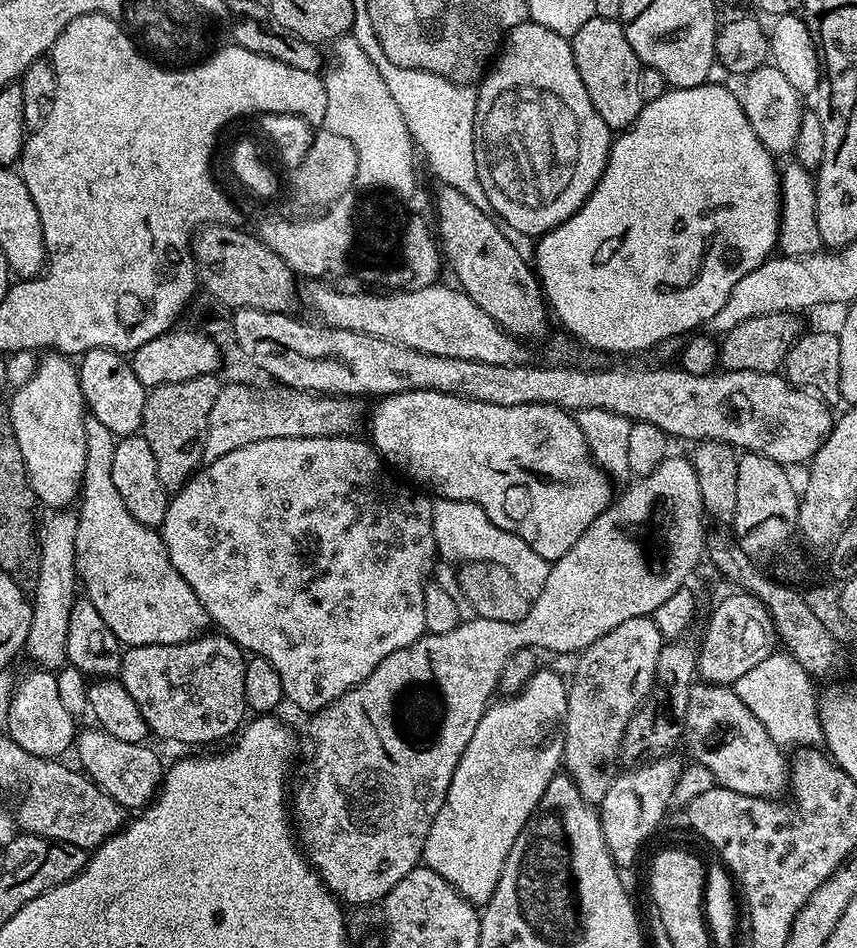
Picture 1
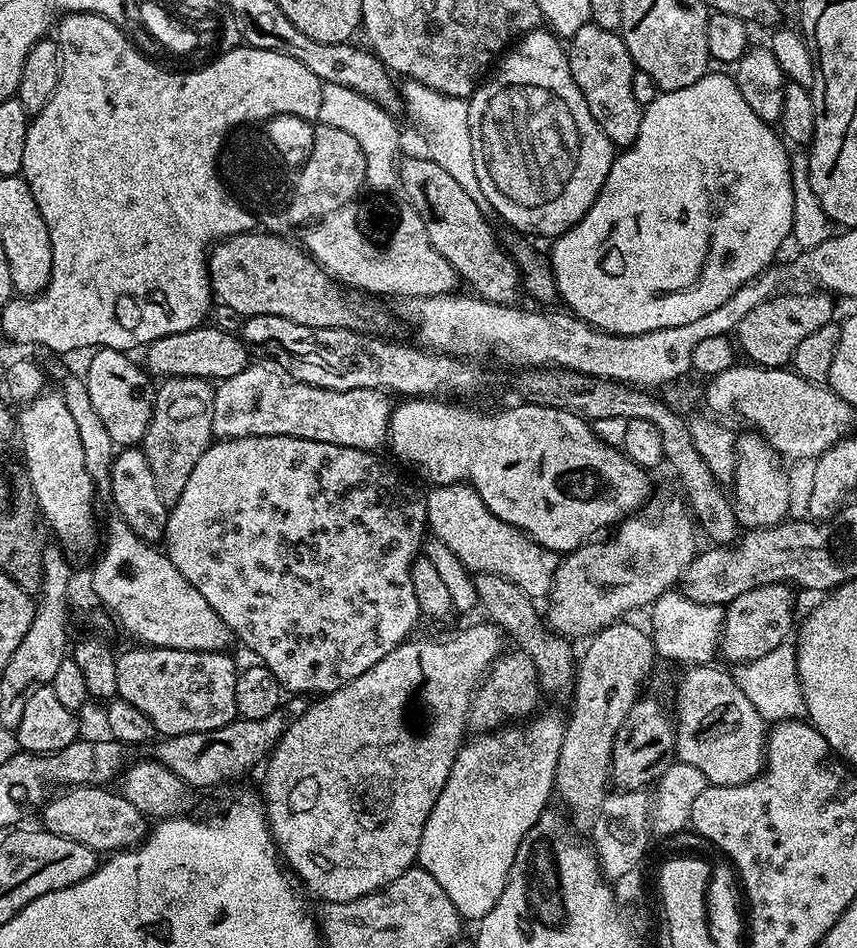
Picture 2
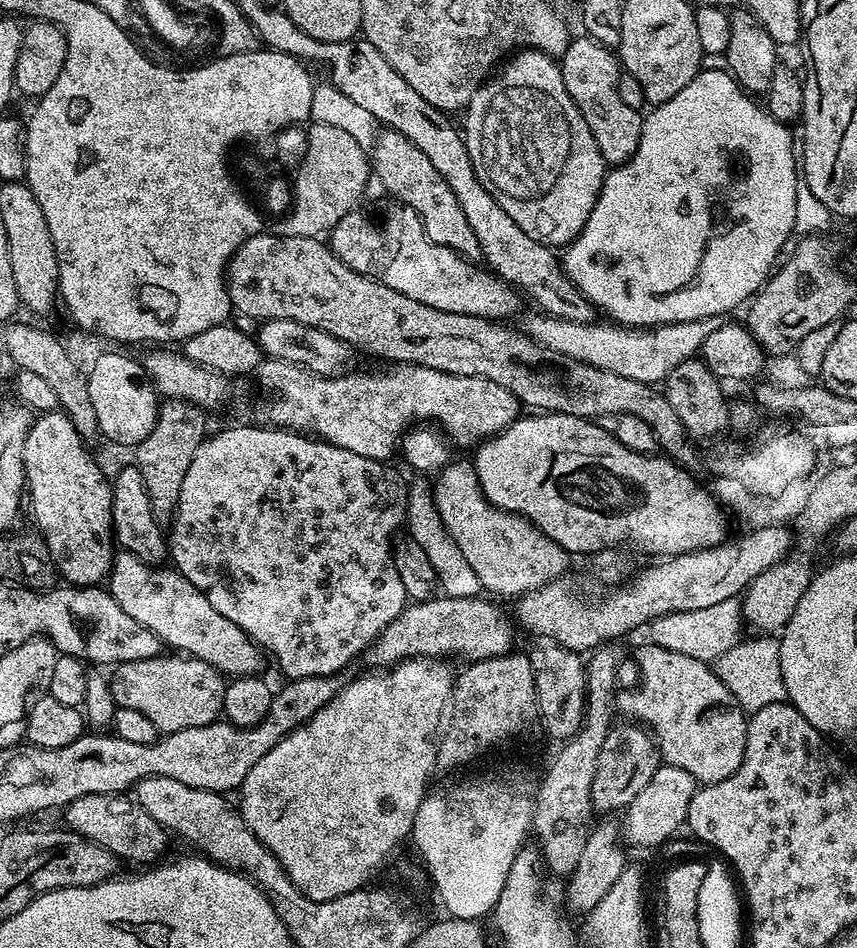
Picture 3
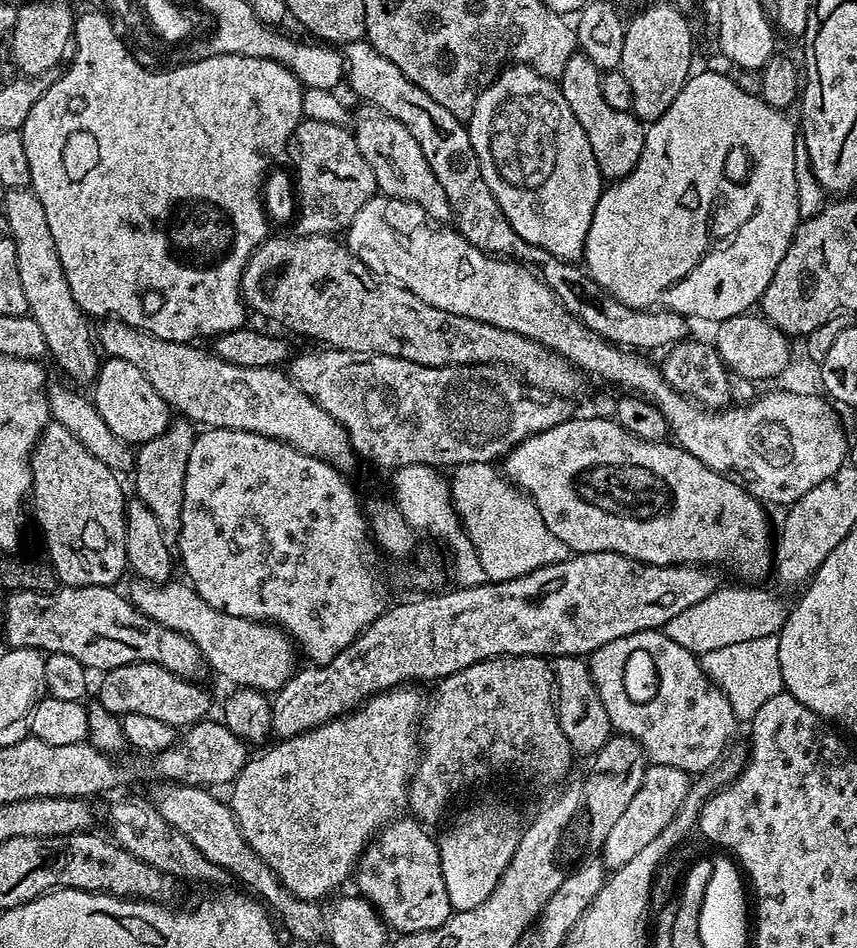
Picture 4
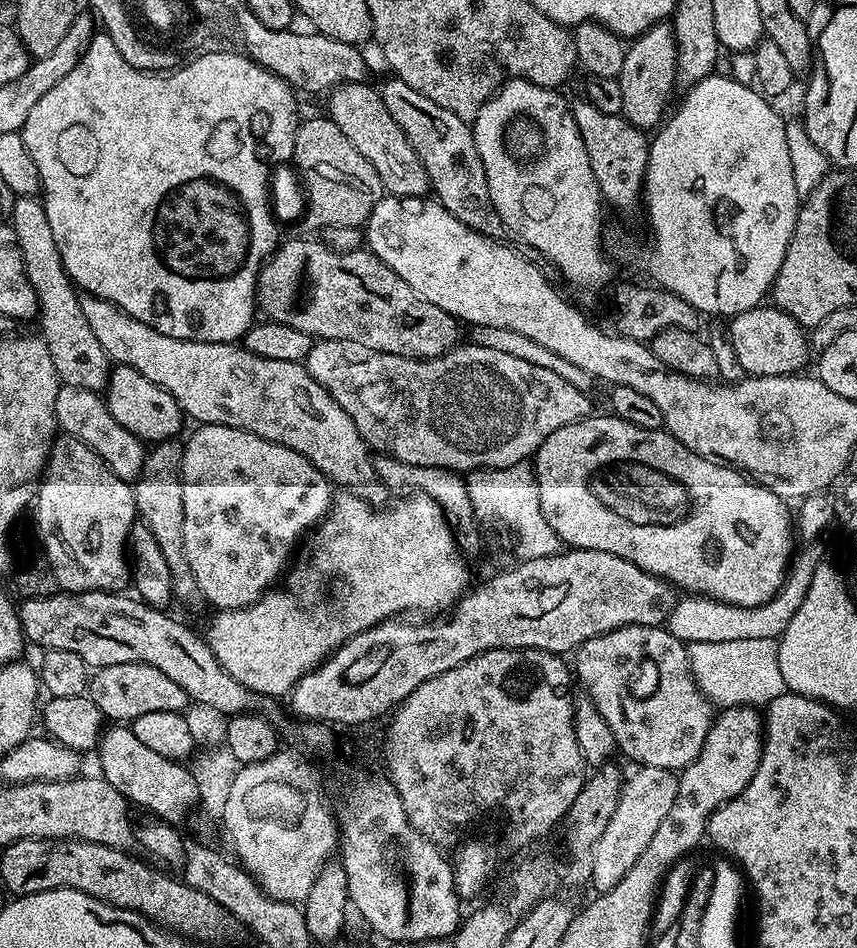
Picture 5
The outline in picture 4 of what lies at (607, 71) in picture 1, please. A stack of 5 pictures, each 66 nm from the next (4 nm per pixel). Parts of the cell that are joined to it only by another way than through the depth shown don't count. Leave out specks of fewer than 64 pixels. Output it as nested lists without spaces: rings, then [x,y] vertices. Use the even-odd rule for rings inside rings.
[[[577,54],[566,62],[566,70],[562,70],[558,81],[562,90],[562,98],[570,102],[570,110],[574,110],[574,118],[582,122],[582,130],[586,130],[586,138],[590,141],[590,150],[594,150],[594,162],[598,162],[598,170],[605,181],[615,182],[629,176],[638,166],[638,158],[642,158],[645,125],[632,112],[614,110],[606,98],[602,98],[602,82],[600,69],[583,54]]]

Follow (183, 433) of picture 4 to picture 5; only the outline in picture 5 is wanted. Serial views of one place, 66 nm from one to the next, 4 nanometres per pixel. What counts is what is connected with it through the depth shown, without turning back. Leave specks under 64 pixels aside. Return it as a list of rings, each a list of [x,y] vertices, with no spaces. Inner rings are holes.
[[[179,439],[153,443],[144,453],[141,472],[132,484],[132,493],[139,523],[145,524],[150,534],[154,534],[154,539],[158,542],[158,550],[162,550],[166,558],[166,566],[170,566],[173,597],[177,601],[181,600],[188,608],[200,608],[205,607],[206,601],[190,570],[190,562],[186,562],[186,550],[182,538],[184,479],[180,476],[180,463],[183,457],[184,446]]]

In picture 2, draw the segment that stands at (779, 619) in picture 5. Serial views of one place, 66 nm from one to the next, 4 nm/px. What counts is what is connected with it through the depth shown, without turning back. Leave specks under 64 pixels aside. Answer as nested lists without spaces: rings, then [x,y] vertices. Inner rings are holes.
[[[664,593],[651,605],[650,626],[648,632],[652,638],[655,655],[690,666],[709,665],[716,658],[723,624],[723,607],[717,604],[694,603],[686,599],[683,593]]]

